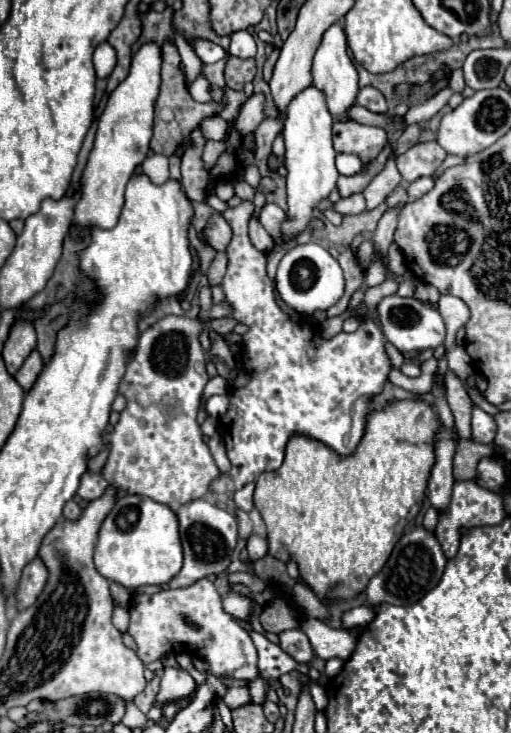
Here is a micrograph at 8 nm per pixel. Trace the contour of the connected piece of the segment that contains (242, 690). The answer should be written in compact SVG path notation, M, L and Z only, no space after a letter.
M239 685L239 687L229 687L225 697L223 697L225 705L229 709L237 709L237 707L243 707L247 703L251 703L251 695L249 695L249 689L245 685Z

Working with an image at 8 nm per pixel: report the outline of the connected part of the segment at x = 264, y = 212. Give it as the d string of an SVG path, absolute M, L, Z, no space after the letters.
M267 203L259 213L259 221L271 237L277 237L281 233L281 221L285 221L285 211L275 203Z

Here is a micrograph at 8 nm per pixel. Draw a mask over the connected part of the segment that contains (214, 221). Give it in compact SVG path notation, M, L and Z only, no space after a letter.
M211 211L207 223L205 223L205 229L203 229L203 239L209 247L213 247L215 251L225 251L225 247L229 245L231 241L231 227L229 223L223 219L223 213L219 211Z

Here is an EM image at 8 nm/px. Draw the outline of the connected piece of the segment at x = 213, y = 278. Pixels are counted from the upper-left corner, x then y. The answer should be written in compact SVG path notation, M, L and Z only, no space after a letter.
M218 252L211 261L209 271L207 271L207 279L210 286L218 286L227 270L227 256L225 252Z

